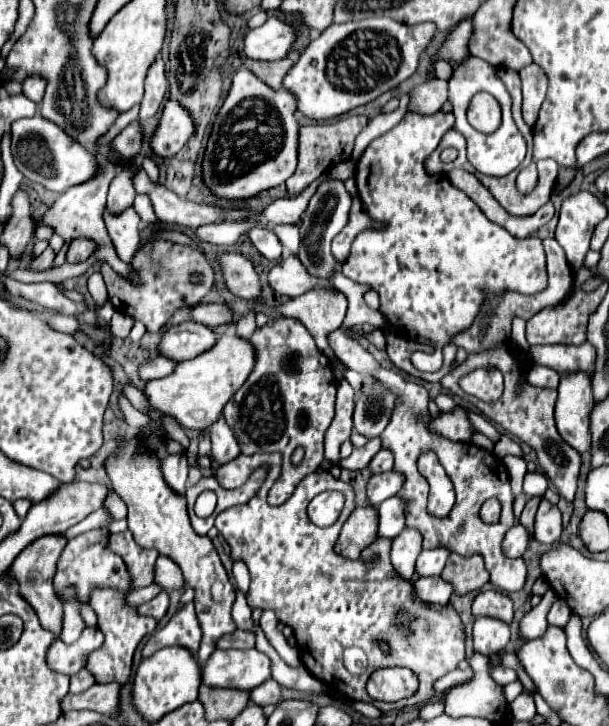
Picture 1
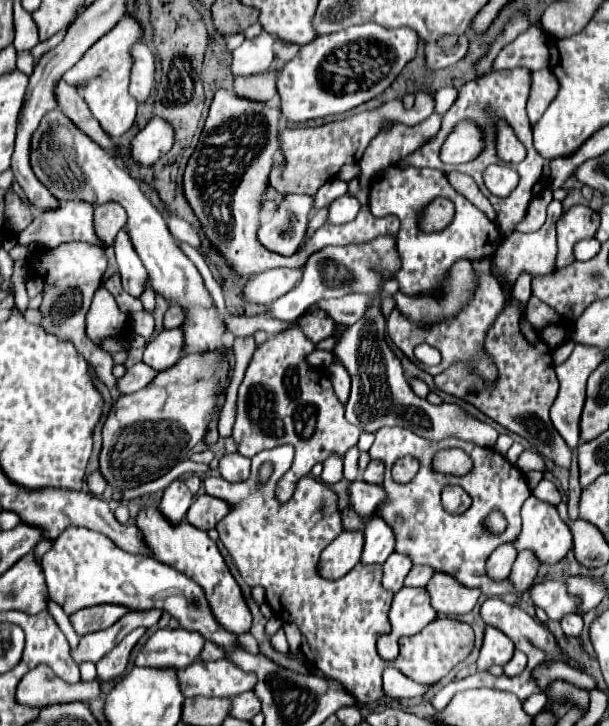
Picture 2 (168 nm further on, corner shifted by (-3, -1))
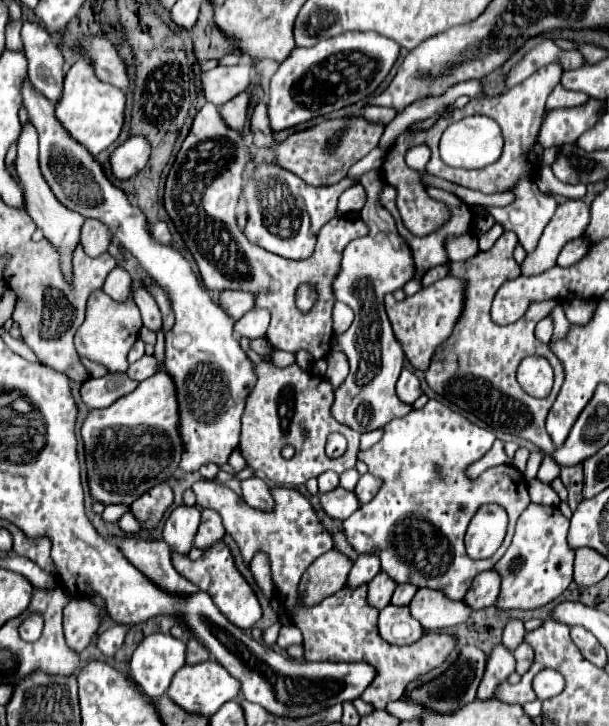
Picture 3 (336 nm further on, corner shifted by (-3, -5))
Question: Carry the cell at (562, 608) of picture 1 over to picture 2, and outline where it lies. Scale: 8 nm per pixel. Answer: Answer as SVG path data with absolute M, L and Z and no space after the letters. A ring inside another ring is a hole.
M569 614L569 616L565 616L565 618L561 620L561 626L563 626L563 632L565 632L567 636L577 638L577 636L583 632L583 618L577 616L577 614Z

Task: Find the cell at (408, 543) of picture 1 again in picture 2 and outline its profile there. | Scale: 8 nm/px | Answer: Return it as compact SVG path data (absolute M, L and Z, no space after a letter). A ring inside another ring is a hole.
M391 554L383 564L383 588L389 592L399 592L403 588L403 580L411 570L411 560L403 554Z

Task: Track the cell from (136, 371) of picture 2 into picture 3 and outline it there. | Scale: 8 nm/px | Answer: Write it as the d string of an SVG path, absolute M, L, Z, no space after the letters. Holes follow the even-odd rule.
M107 374L103 378L91 378L81 388L81 398L89 408L107 408L115 400L131 394L139 386L137 380L127 374Z

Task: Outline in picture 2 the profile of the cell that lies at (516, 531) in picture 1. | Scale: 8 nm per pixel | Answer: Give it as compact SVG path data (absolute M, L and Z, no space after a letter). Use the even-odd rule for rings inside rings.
M511 542L499 546L491 554L491 558L487 560L487 574L491 574L491 578L495 578L495 580L507 578L509 572L511 572L511 566L515 562L515 558L517 558L517 552L515 552L515 548L513 548Z

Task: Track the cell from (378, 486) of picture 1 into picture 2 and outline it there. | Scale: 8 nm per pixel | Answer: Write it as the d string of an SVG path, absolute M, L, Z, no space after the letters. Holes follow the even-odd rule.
M355 480L349 486L349 506L359 514L371 514L379 506L379 502L385 500L385 490L383 486L377 484L367 484L363 480Z

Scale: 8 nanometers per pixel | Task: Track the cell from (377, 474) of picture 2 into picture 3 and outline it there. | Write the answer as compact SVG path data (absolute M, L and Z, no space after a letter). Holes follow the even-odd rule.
M365 474L365 476L359 478L359 482L355 486L355 492L357 492L357 498L361 498L361 504L367 504L375 498L379 488L381 488L381 480L371 476L371 474Z

